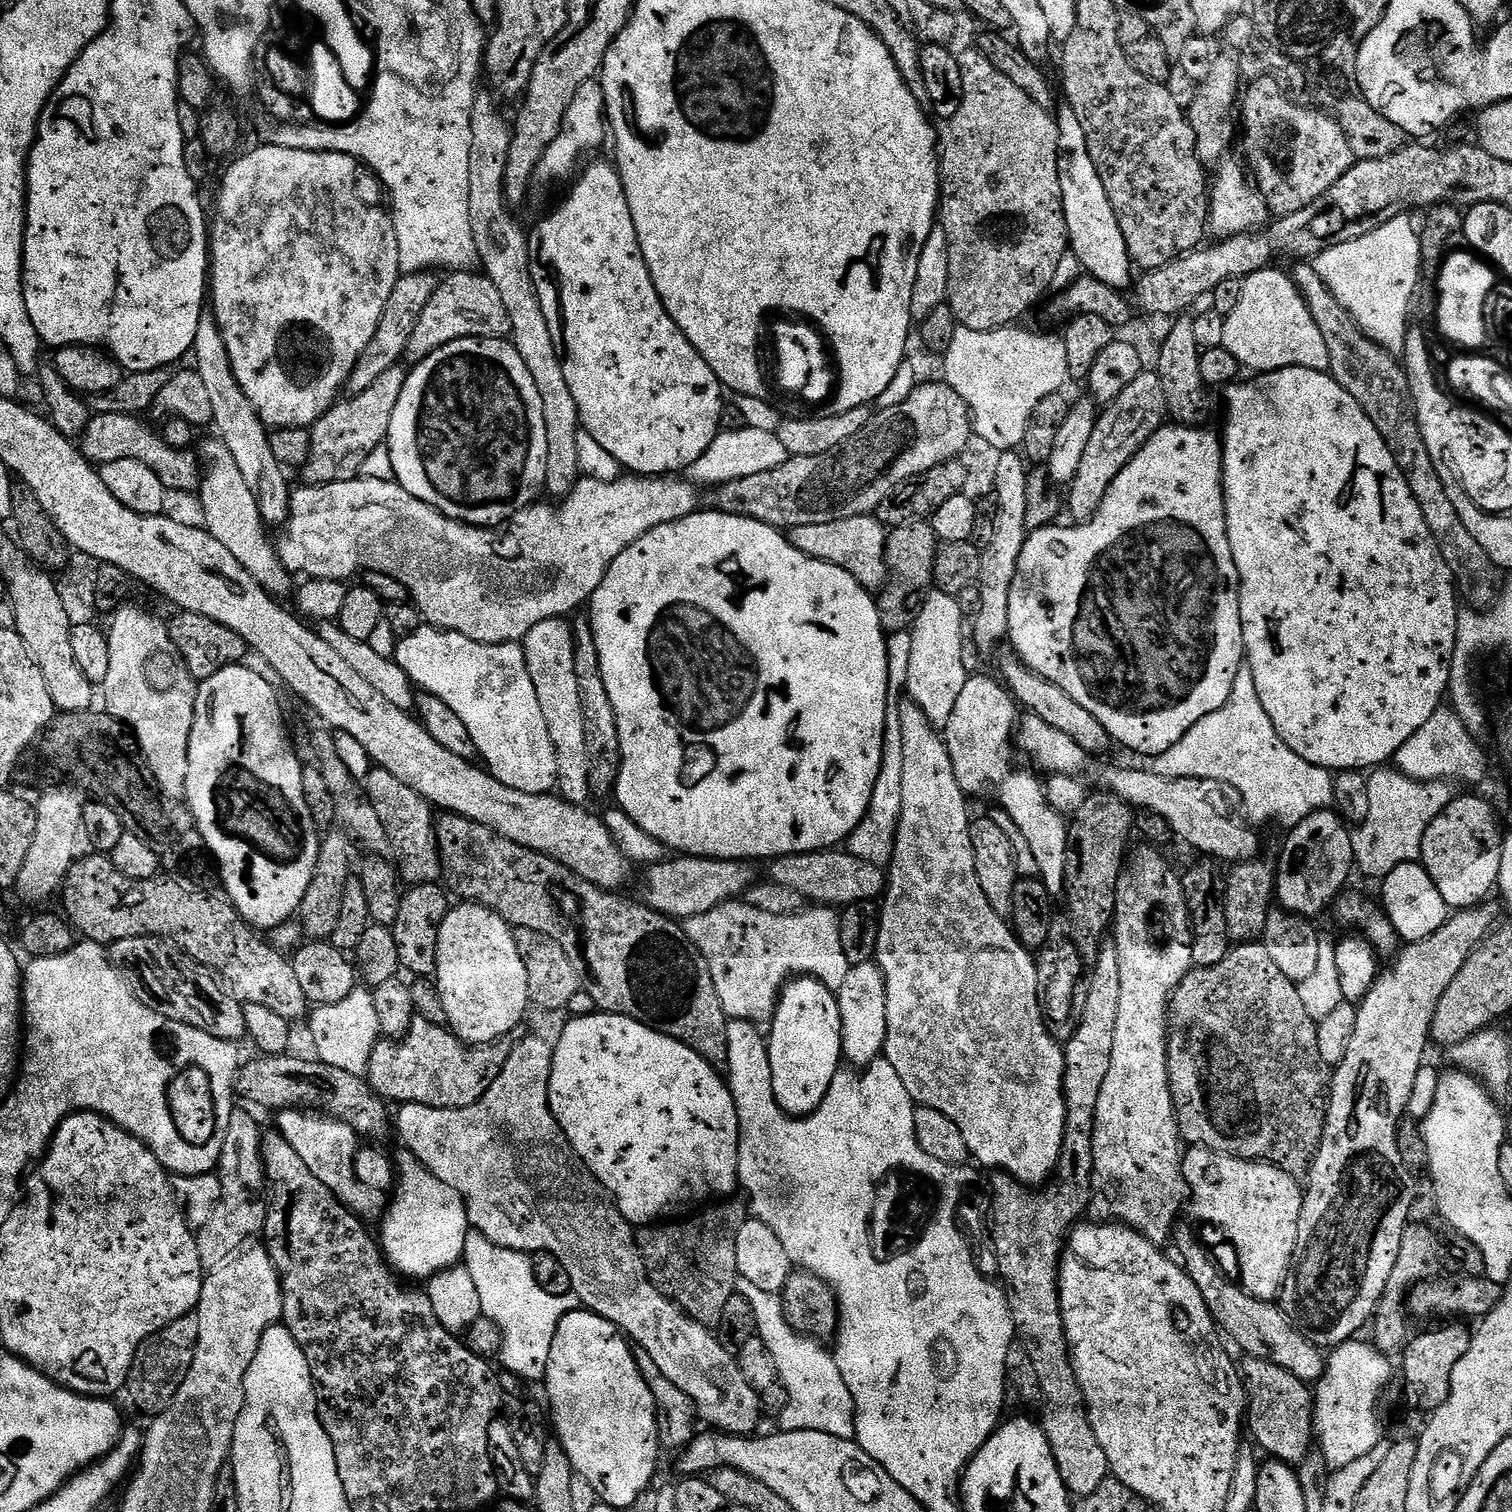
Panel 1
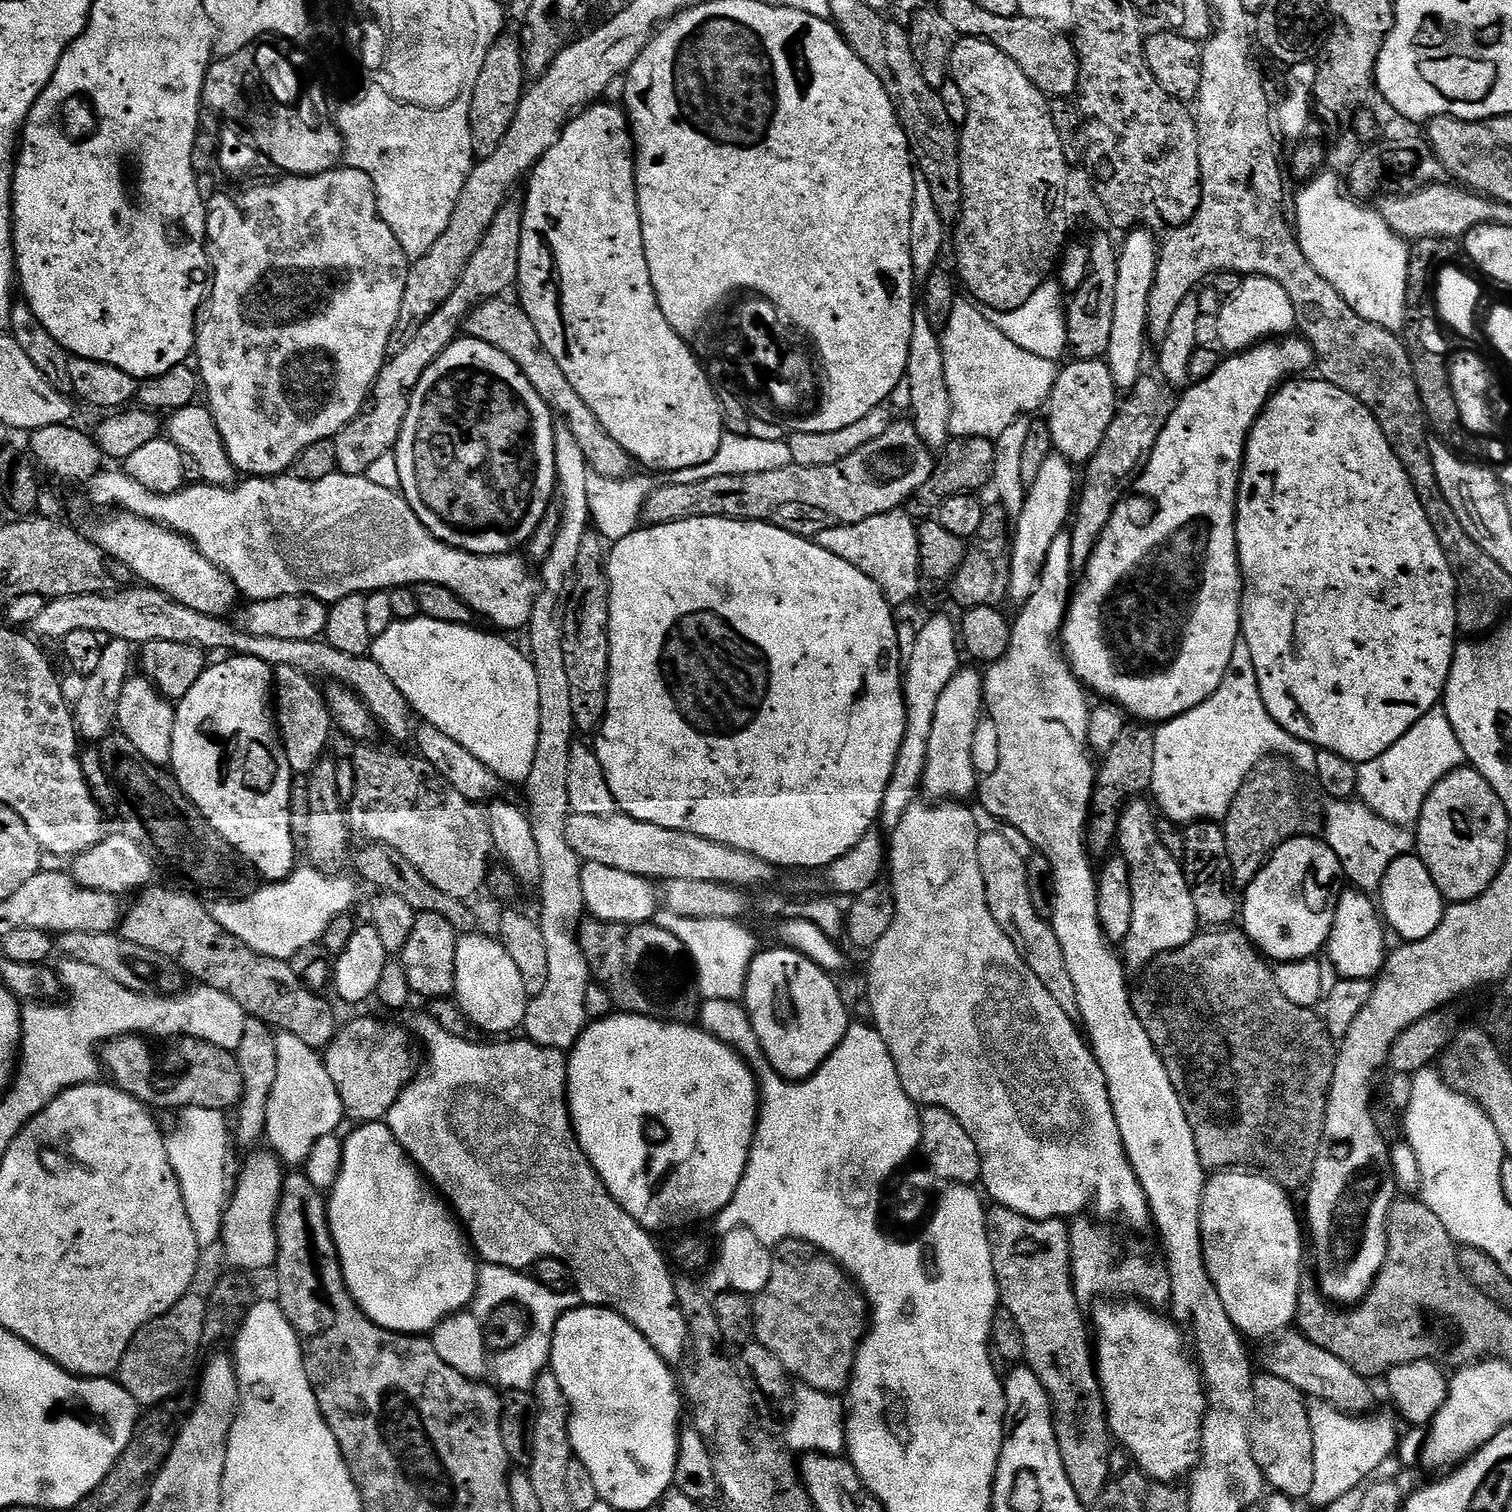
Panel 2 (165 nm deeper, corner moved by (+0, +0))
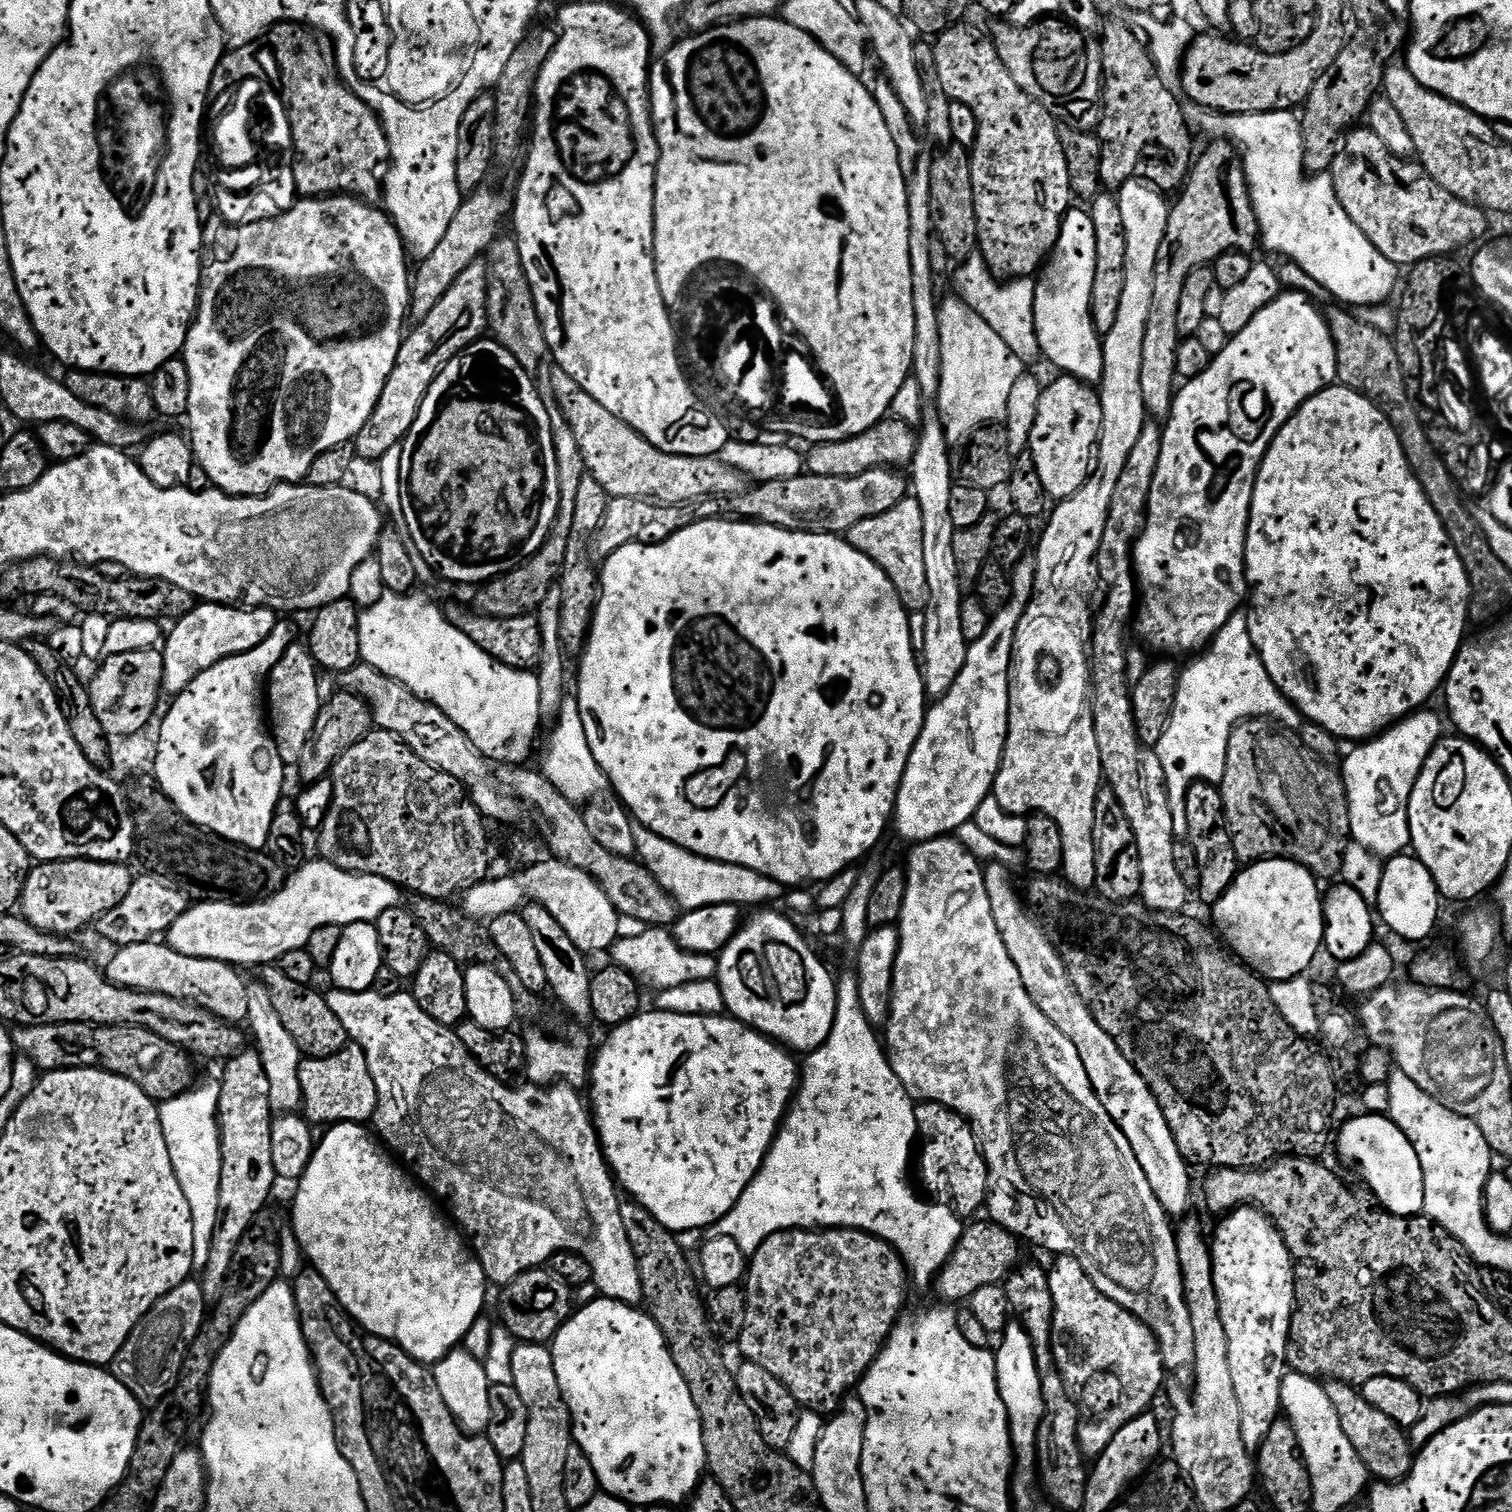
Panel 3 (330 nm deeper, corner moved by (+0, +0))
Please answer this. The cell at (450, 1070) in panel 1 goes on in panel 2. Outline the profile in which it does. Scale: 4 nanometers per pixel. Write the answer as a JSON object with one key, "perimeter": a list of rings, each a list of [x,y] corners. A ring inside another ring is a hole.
{"perimeter":[[[360,1016],[357,1020],[352,1020],[348,1025],[341,1027],[337,1031],[336,1037],[332,1039],[331,1044],[328,1045],[326,1051],[323,1053],[323,1063],[326,1070],[330,1074],[330,1079],[334,1082],[334,1087],[338,1090],[338,1095],[342,1100],[342,1106],[344,1107],[347,1119],[352,1122],[380,1122],[388,1115],[388,1111],[394,1106],[394,1102],[398,1102],[398,1098],[402,1094],[402,1090],[410,1083],[414,1075],[414,1064],[412,1068],[412,1048],[408,1045],[410,1036],[407,1031],[404,1032],[400,1028],[395,1028],[392,1024],[383,1024],[380,1020],[375,1020],[372,1016]]]}

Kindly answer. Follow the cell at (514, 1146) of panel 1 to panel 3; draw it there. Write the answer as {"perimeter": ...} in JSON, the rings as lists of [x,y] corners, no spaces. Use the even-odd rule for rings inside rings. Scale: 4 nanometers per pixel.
{"perimeter":[[[333,987],[331,991],[327,993],[330,1010],[334,1010],[338,1022],[342,1022],[342,1026],[346,1026],[349,1041],[357,1044],[366,1054],[366,1062],[370,1066],[370,1078],[374,1078],[374,1086],[378,1090],[378,1106],[374,1117],[375,1135],[403,1161],[407,1171],[437,1201],[443,1204],[444,1200],[445,1205],[443,1204],[443,1207],[450,1213],[451,1219],[458,1225],[472,1251],[476,1253],[485,1277],[493,1285],[503,1286],[510,1283],[514,1278],[518,1278],[522,1273],[528,1272],[531,1268],[547,1265],[548,1259],[556,1252],[573,1252],[586,1258],[586,1262],[590,1262],[592,1283],[598,1286],[601,1297],[620,1300],[624,1304],[633,1306],[639,1305],[644,1298],[642,1282],[640,1281],[640,1263],[636,1261],[630,1238],[626,1236],[626,1226],[622,1226],[622,1210],[620,1209],[622,1196],[618,1191],[612,1170],[604,1158],[604,1149],[600,1147],[600,1136],[596,1133],[594,1117],[585,1097],[583,1100],[579,1096],[581,1093],[575,1087],[565,1083],[554,1083],[547,1087],[511,1088],[513,1086],[511,1083],[499,1080],[497,1076],[491,1076],[469,1054],[466,1046],[462,1046],[462,1042],[451,1027],[438,1023],[429,1014],[426,1014],[426,1011],[422,1010],[411,991],[402,990],[398,994],[390,994],[389,996],[383,996],[374,990],[347,992],[341,988]]]}

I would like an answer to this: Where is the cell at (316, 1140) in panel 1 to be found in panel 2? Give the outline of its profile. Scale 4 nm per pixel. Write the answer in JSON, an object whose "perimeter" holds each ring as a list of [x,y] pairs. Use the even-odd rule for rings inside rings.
{"perimeter":[[[289,1032],[277,1033],[275,1046],[278,1069],[266,1106],[265,1141],[285,1165],[303,1165],[320,1138],[335,1135],[340,1130],[346,1113],[317,1049]]]}

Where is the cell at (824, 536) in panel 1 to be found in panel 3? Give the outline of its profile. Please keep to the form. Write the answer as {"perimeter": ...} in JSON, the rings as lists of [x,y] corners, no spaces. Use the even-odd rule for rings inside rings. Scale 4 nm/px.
{"perimeter":[[[905,498],[898,502],[898,506],[886,510],[886,514],[866,518],[850,526],[846,538],[850,546],[862,550],[862,554],[882,566],[890,582],[894,582],[894,590],[898,590],[898,598],[909,613],[922,614],[928,609],[930,586],[926,586],[926,565],[922,555],[922,506],[918,506],[916,499]]]}

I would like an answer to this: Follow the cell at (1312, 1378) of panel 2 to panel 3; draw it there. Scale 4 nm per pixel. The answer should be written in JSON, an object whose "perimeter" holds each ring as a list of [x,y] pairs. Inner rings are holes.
{"perimeter":[[[1328,1380],[1324,1384],[1324,1389],[1330,1402],[1334,1402],[1334,1411],[1338,1413],[1338,1422],[1342,1422],[1342,1430],[1346,1430],[1346,1438],[1350,1438],[1358,1458],[1362,1458],[1369,1473],[1377,1481],[1395,1482],[1412,1473],[1414,1459],[1412,1442],[1409,1433],[1399,1428],[1394,1418],[1386,1418],[1382,1410],[1370,1406],[1370,1402],[1366,1402],[1364,1393],[1359,1387],[1341,1380]]]}

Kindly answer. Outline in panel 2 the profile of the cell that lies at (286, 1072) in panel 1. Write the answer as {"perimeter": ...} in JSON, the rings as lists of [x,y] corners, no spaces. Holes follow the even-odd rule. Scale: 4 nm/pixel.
{"perimeter":[[[117,1036],[103,1045],[102,1068],[107,1075],[108,1072],[112,1075],[110,1080],[115,1087],[152,1110],[205,1108],[224,1112],[239,1105],[244,1079],[235,1052],[189,1036],[169,1043],[172,1045],[165,1052],[155,1052],[148,1044],[151,1043],[143,1036]]]}

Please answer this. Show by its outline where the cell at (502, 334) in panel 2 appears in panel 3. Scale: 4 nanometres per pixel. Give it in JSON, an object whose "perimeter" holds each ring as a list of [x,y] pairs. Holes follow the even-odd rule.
{"perimeter":[[[558,367],[552,371],[552,392],[556,395],[555,403],[562,410],[564,417],[570,422],[570,430],[574,430],[574,438],[578,438],[578,450],[582,450],[584,467],[587,475],[593,476],[598,482],[602,482],[602,490],[606,490],[609,497],[618,498],[642,498],[653,499],[657,504],[682,504],[695,505],[705,498],[731,498],[747,492],[750,481],[747,476],[741,475],[734,466],[726,466],[716,456],[679,456],[678,454],[666,454],[659,452],[642,434],[638,434],[622,418],[610,414],[602,402],[594,402],[570,374],[566,374]]]}

